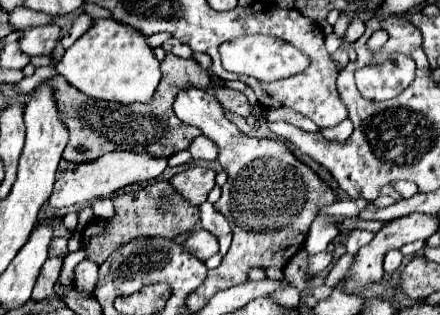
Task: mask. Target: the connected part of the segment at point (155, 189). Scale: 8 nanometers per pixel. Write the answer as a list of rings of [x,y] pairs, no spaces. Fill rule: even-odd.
[[[158,180],[152,186],[146,186],[138,192],[130,192],[130,194],[122,194],[118,198],[114,198],[114,206],[116,206],[116,216],[112,220],[100,220],[94,218],[88,228],[84,230],[84,244],[82,248],[88,252],[88,258],[96,264],[102,264],[116,248],[132,242],[134,238],[156,238],[156,236],[164,236],[164,238],[176,238],[180,234],[192,232],[192,228],[196,226],[196,222],[200,220],[198,216],[198,208],[190,206],[188,202],[184,202],[182,198],[178,202],[174,202],[170,198],[172,194],[172,186],[166,180]],[[166,198],[166,208],[160,210],[158,208],[158,200]]]

